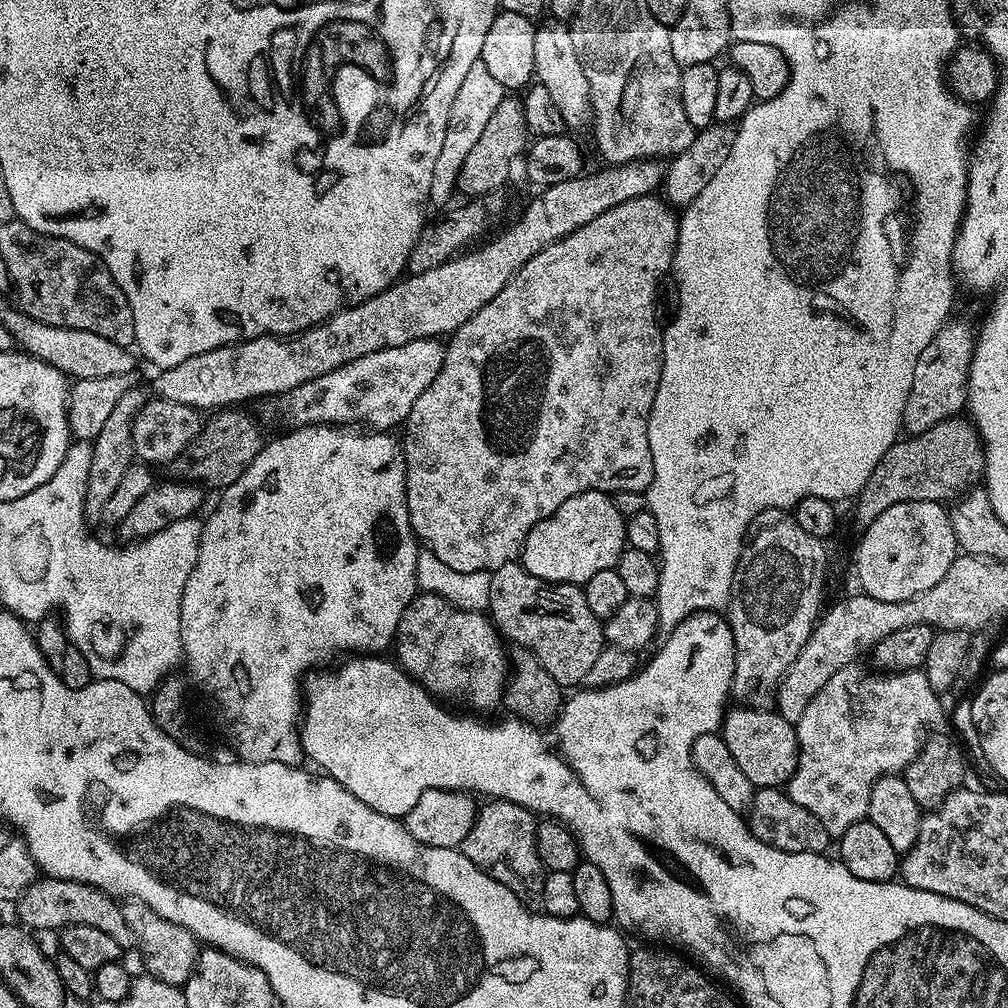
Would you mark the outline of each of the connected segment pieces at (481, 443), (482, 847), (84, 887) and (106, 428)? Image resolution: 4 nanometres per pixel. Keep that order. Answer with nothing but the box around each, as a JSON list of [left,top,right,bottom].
[[402,194,680,573],[462,799,546,906],[14,878,134,950],[84,386,146,523]]

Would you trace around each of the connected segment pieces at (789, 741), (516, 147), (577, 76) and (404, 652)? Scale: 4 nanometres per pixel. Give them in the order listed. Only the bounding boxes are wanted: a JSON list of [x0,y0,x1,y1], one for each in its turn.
[[722,706,798,788],[456,95,530,198],[534,22,592,133],[394,592,510,714]]

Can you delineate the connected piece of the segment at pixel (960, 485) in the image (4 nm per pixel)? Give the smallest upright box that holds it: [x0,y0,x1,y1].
[855,416,984,529]

